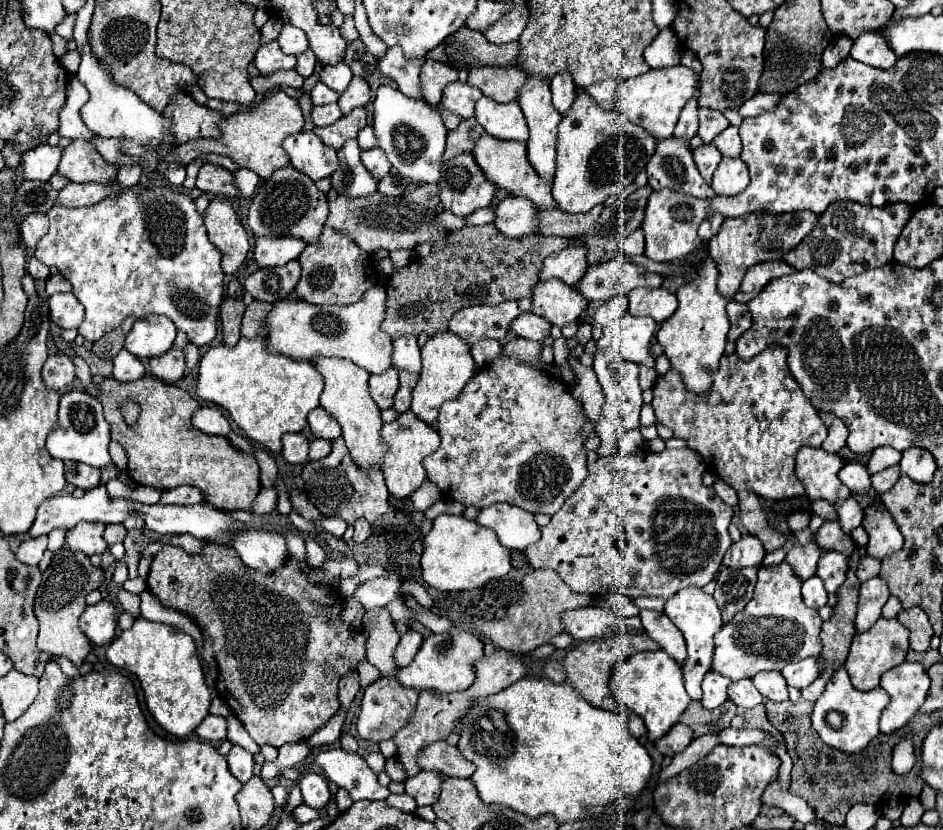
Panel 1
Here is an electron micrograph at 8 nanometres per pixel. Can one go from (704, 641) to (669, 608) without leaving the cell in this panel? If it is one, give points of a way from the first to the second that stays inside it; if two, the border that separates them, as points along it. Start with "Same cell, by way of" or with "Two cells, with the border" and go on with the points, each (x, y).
Same cell, by way of (691, 621)

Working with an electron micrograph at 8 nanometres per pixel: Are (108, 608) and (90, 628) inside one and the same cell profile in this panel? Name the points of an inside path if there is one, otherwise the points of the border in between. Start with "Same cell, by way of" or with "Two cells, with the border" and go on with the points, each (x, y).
Same cell, by way of (100, 619)

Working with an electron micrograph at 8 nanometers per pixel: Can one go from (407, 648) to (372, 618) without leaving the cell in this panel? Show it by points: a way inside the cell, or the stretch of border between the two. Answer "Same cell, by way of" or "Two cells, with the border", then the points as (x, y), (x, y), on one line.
Two cells, with the border (397, 669), (393, 658), (393, 654), (395, 648), (398, 646), (401, 636)

